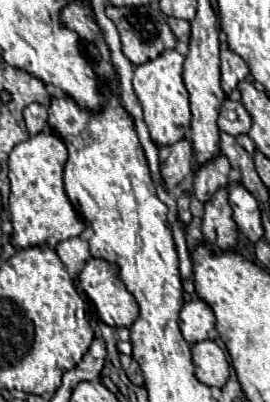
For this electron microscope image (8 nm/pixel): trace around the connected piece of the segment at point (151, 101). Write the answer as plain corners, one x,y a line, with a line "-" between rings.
175,48
161,52
157,58
135,66
133,88
143,106
145,124
149,128
151,140
157,146
173,144
189,134
191,128
191,110
189,110
189,94
183,84
183,60
185,56
179,54

